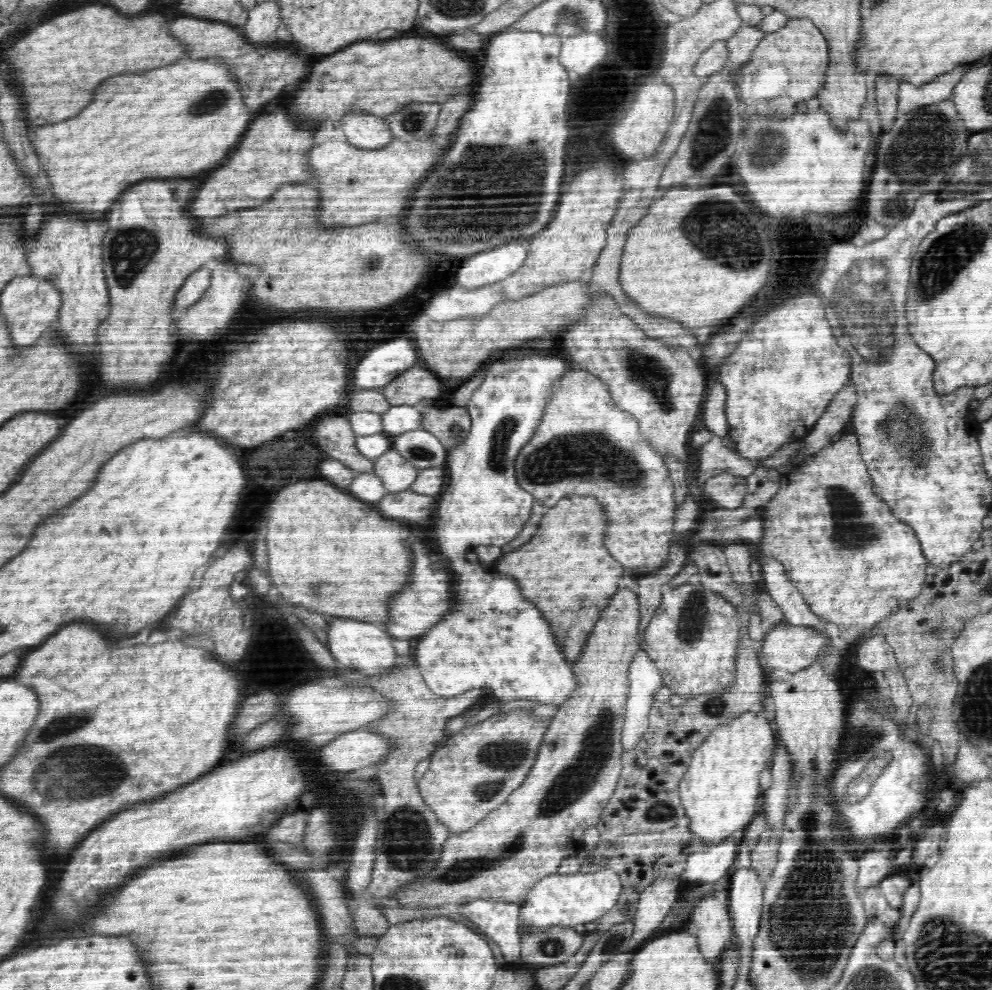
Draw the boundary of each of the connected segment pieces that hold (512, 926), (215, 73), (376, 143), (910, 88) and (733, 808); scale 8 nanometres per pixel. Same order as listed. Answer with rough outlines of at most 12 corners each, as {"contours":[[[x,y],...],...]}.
{"contours":[[[474,900],[460,914],[492,938],[521,958],[521,903]],[[216,57],[114,76],[30,132],[54,196],[216,168],[250,126]],[[356,109],[340,130],[350,144],[379,149],[393,139],[387,119]],[[956,66],[915,85],[898,90],[900,113],[953,98],[968,66]],[[740,713],[693,753],[677,793],[716,846],[747,827],[777,734]]]}

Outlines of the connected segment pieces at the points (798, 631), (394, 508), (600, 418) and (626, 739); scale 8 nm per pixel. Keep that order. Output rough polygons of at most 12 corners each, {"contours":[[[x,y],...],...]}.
{"contours":[[[782,622],[766,634],[762,668],[795,673],[819,660],[826,638]],[[402,490],[379,504],[384,517],[429,522],[436,495]],[[570,369],[516,479],[548,508],[596,492],[627,574],[668,560],[661,456],[607,383]],[[639,650],[628,671],[629,691],[621,740],[638,744],[649,709],[663,686],[650,655]]]}

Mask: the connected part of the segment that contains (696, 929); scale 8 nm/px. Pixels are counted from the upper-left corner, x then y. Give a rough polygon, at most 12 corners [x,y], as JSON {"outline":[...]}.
{"outline":[[701,897],[685,925],[708,960],[732,939],[729,906]]}

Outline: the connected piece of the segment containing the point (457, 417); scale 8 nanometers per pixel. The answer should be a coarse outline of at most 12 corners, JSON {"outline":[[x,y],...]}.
{"outline":[[467,408],[422,411],[420,428],[454,448],[470,432]]}

